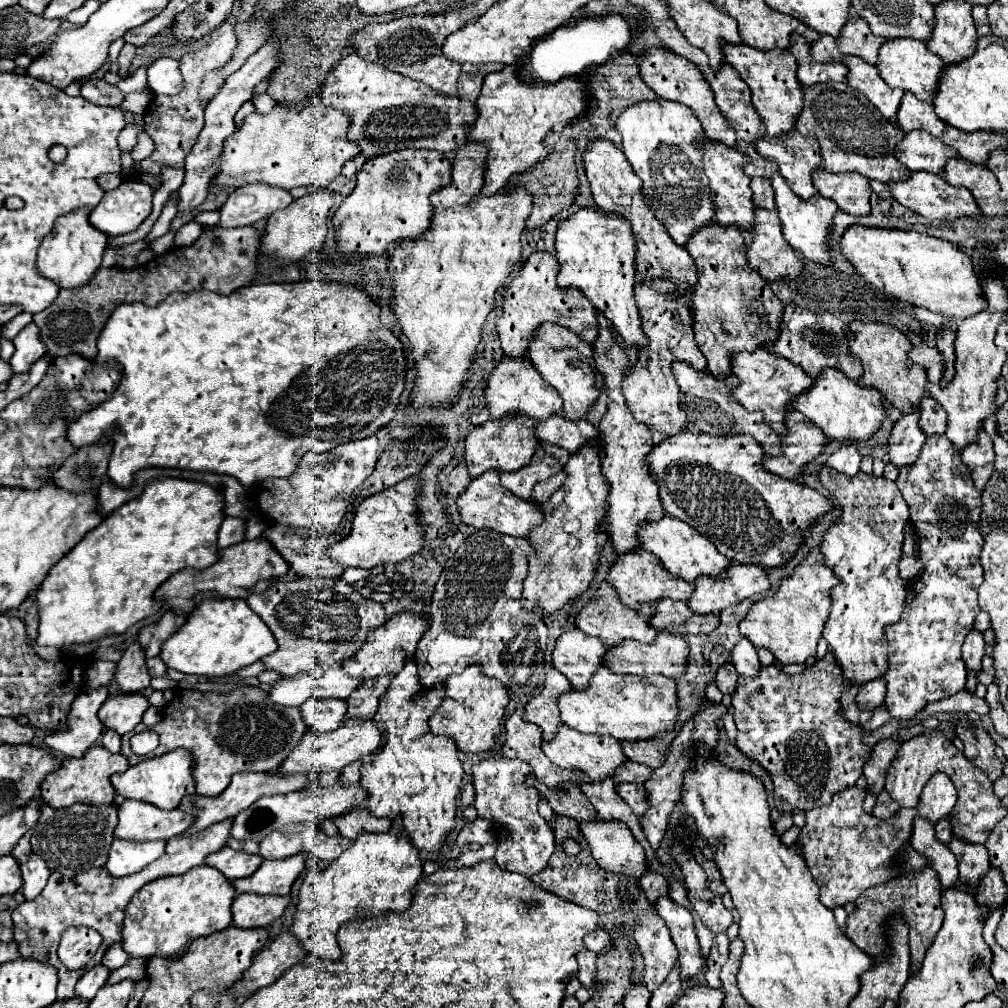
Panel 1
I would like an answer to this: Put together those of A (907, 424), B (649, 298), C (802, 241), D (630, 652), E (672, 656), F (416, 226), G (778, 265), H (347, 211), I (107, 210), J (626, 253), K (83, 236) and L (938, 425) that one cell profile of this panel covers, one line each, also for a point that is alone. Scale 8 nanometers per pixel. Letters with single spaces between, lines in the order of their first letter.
A
B
C
D E
F H
G
I
J
K
L

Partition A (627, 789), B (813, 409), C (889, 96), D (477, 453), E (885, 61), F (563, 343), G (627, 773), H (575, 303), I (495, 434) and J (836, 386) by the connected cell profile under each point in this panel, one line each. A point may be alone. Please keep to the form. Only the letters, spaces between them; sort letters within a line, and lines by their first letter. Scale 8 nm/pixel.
A
B J
C
D I
E
F
G
H

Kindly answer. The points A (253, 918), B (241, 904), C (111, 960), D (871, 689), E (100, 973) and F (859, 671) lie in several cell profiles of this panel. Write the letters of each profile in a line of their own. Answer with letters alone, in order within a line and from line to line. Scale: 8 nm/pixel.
A B
C
D
E
F

